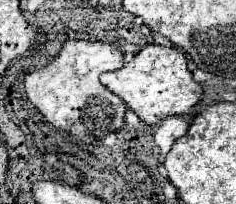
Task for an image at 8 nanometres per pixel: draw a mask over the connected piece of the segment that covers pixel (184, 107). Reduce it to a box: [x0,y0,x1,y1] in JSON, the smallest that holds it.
[100,44,202,126]

